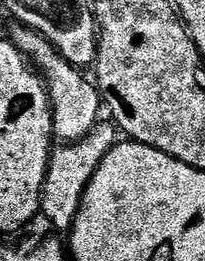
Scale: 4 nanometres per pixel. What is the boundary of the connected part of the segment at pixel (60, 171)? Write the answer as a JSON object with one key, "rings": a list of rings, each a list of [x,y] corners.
{"rings":[[[101,121],[94,129],[90,129],[90,133],[86,133],[86,137],[82,137],[82,141],[66,143],[53,150],[40,194],[42,219],[50,226],[64,231],[63,233],[71,232],[78,217],[78,209],[82,205],[82,197],[86,193],[86,185],[90,185],[90,177],[94,177],[98,165],[102,165],[102,157],[106,157],[106,153],[110,153],[110,149],[115,147],[117,142],[117,128],[111,122]]]}

